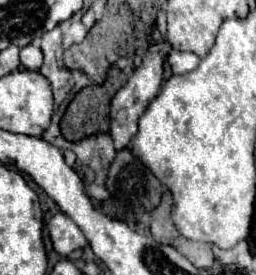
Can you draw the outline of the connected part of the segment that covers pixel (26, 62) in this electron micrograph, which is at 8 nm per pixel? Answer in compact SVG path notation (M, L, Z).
M27 45L21 49L21 65L25 69L39 69L43 63L43 53L35 45Z

